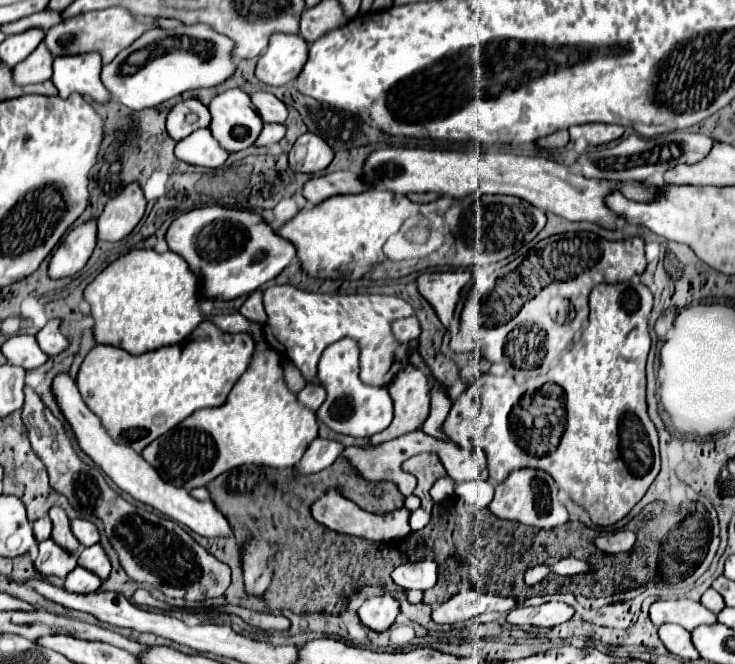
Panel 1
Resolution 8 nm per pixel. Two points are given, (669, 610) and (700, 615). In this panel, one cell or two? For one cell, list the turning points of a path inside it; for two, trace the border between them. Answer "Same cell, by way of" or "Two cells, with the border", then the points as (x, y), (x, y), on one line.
Same cell, by way of (685, 618)

